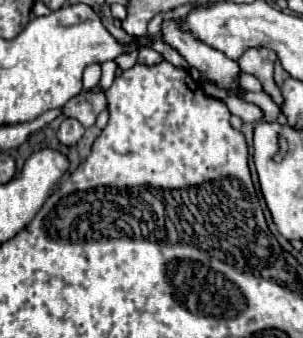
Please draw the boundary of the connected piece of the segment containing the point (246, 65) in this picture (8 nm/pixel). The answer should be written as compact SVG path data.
M253 47L253 49L247 49L241 59L239 59L239 67L243 73L251 73L255 75L261 85L263 85L263 91L277 103L277 107L283 107L283 95L281 95L281 89L275 85L273 81L273 63L277 61L277 55L275 51L271 49L265 49L265 47Z

